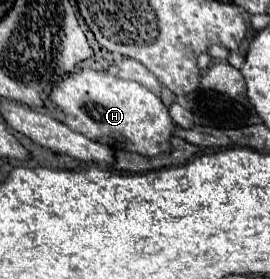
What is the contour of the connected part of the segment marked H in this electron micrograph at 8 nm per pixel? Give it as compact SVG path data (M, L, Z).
M79 69L55 85L49 99L65 115L61 121L63 125L111 149L123 149L143 157L155 157L169 149L175 123L171 121L167 107L155 93L135 81L119 79L107 71Z

